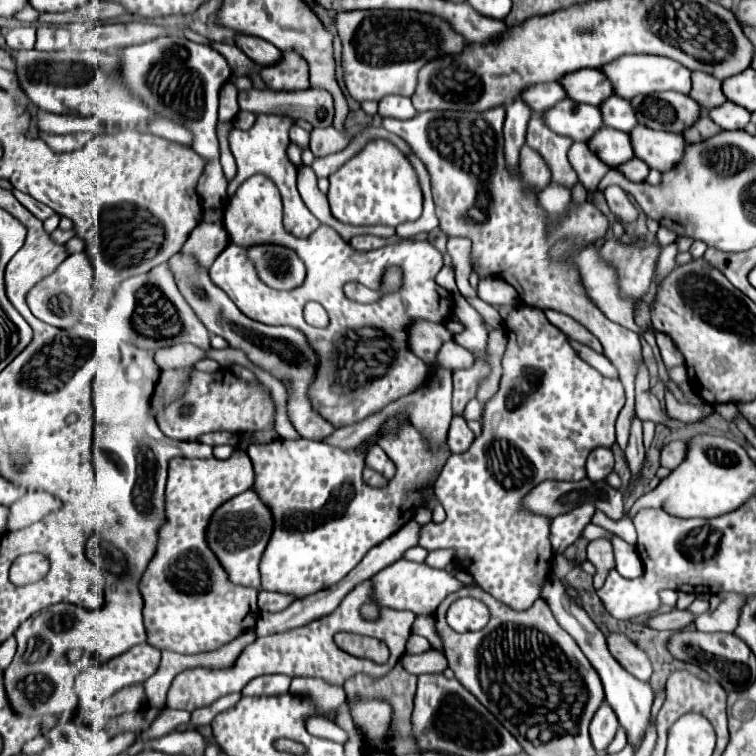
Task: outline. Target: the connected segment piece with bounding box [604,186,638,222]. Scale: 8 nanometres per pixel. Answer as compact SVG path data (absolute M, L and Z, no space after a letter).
M608 186L608 188L604 190L604 196L606 196L606 202L608 202L610 210L612 210L616 216L620 216L620 218L626 220L626 222L636 220L638 212L636 212L636 208L630 204L628 194L626 194L620 186Z

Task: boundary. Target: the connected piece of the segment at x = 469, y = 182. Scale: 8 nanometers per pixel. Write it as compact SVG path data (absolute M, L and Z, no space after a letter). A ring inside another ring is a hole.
M504 106L492 108L490 112L484 112L484 114L428 110L428 112L416 114L410 120L396 120L396 118L382 120L382 128L404 138L414 150L414 154L426 164L430 172L430 180L432 180L432 194L434 194L434 204L436 204L436 216L440 220L440 230L446 236L466 236L472 240L472 256L478 262L478 276L480 278L498 276L506 280L510 286L516 288L524 304L540 308L540 310L552 308L552 310L564 312L572 316L574 320L582 322L602 342L604 356L616 366L620 382L624 384L624 390L626 390L626 406L622 408L618 422L616 422L616 438L618 438L618 444L624 448L628 442L628 432L630 432L630 416L634 416L634 380L636 380L640 366L644 364L640 336L620 324L614 324L602 314L602 310L588 298L586 288L582 286L582 280L580 280L578 266L572 262L574 252L580 252L594 240L606 236L608 218L594 204L590 202L578 204L574 200L570 200L568 208L562 214L546 212L538 202L538 192L528 182L524 182L520 168L514 168L514 170L508 168L506 158L504 158L502 124L504 124ZM562 240L568 240L572 248L564 256L552 258L550 256L552 246Z

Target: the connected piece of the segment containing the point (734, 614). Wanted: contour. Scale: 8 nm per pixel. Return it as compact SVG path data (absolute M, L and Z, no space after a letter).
M722 596L710 598L710 610L700 614L694 624L700 632L734 632L738 622L738 608L742 608L742 596Z

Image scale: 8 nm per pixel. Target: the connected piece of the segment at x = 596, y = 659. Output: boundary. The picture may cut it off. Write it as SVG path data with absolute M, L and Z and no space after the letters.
M550 576L550 580L546 580L546 584L542 588L542 598L548 602L556 620L562 622L562 628L578 642L578 646L582 648L582 652L586 654L590 664L600 674L600 680L602 680L604 692L606 692L606 702L612 706L620 724L626 728L628 740L640 740L642 738L642 728L646 728L646 716L650 716L650 708L652 708L652 702L654 702L654 690L652 690L650 682L642 682L642 680L634 678L630 672L626 672L614 660L614 656L606 648L604 634L596 628L596 624L588 618L588 614L574 604L574 600L566 594L564 584L556 576Z

